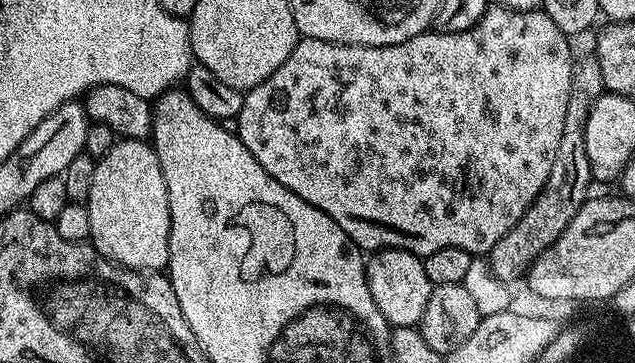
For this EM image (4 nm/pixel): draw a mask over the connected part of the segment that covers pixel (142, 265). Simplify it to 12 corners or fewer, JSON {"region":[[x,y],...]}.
{"region":[[120,138],[87,200],[96,251],[168,261],[168,193],[147,141]]}

